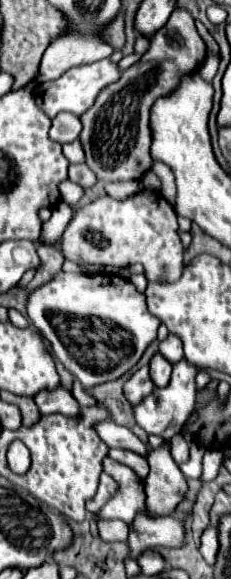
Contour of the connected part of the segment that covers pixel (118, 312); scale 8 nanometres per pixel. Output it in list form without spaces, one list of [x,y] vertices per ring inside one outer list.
[[[62,271],[50,283],[30,295],[28,317],[52,343],[56,357],[84,385],[84,389],[114,381],[128,373],[140,361],[144,349],[156,339],[156,331],[160,327],[160,321],[156,321],[156,317],[148,313],[146,295],[138,293],[132,281],[118,277],[116,273],[76,275]]]

